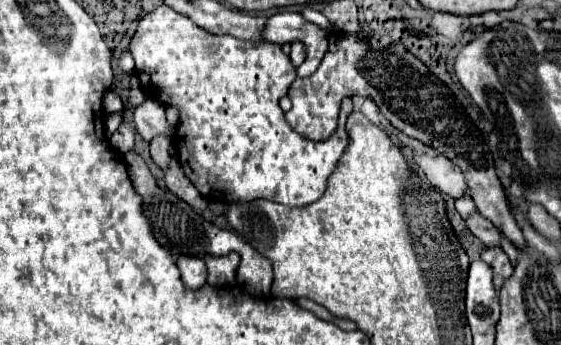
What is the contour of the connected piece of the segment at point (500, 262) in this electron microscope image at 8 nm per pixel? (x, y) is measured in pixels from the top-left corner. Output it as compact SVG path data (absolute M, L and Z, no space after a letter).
M499 246L485 248L485 250L481 252L481 260L483 260L483 262L489 262L489 266L491 266L491 270L493 270L493 286L495 286L495 288L501 288L503 282L513 274L511 260L507 258L507 254L505 254Z

